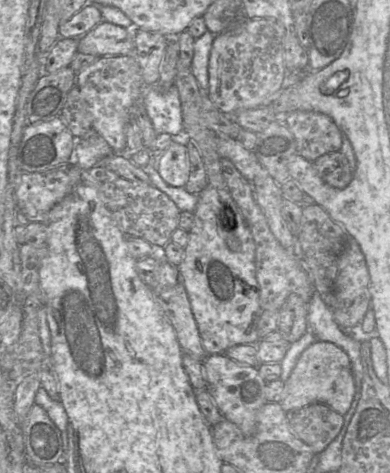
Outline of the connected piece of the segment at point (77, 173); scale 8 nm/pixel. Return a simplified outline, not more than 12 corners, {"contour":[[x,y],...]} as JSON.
{"contour":[[70,162],[23,173],[17,207],[47,225],[49,211],[82,180]]}

